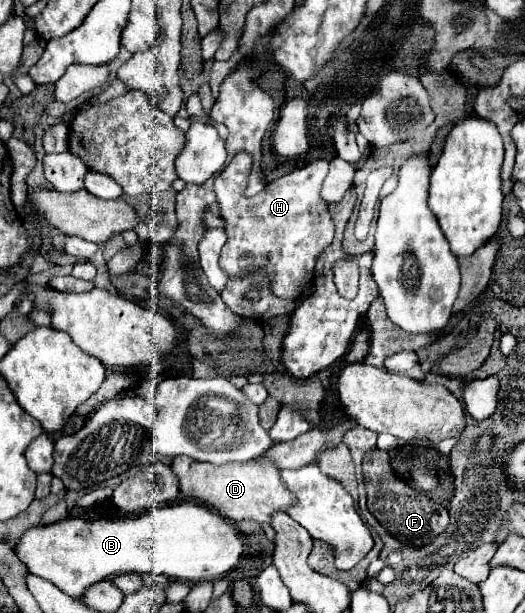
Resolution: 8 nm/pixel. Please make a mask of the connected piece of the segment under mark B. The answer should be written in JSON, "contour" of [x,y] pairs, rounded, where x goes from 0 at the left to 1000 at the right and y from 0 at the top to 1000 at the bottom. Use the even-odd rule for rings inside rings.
{"contour":[[[347,817],[290,830],[263,843],[236,847],[190,847],[190,850],[160,850],[160,847],[122,847],[99,856],[72,856],[50,866],[30,889],[34,909],[53,922],[57,935],[103,951],[133,974],[152,974],[171,954],[202,945],[206,938],[232,935],[301,935],[339,948],[408,948],[438,931],[465,902],[465,886],[453,866],[430,853],[430,847],[392,824],[370,817]]]}

